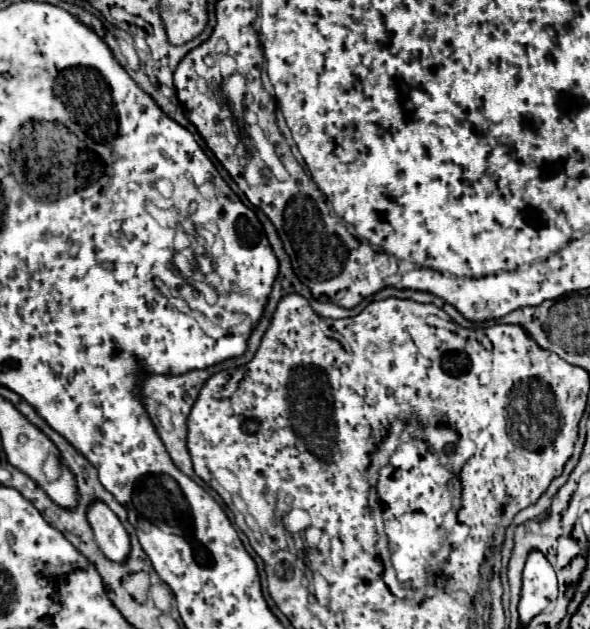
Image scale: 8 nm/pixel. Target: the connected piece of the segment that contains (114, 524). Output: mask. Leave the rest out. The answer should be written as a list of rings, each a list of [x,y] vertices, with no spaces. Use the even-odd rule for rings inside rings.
[[[95,501],[87,511],[87,519],[93,527],[95,541],[105,557],[123,563],[131,553],[131,541],[117,515],[105,503]]]

